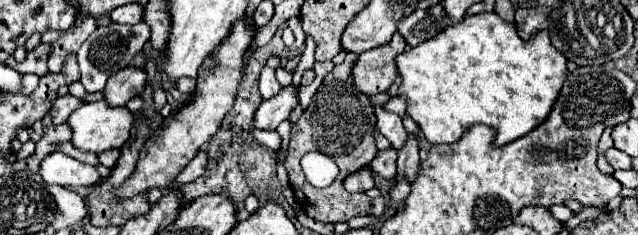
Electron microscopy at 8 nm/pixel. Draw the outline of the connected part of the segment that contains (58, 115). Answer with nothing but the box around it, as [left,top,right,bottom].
[50,94,84,124]

